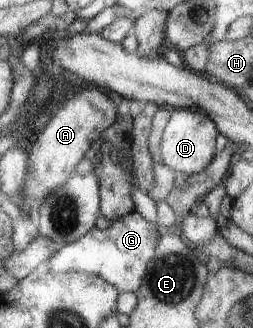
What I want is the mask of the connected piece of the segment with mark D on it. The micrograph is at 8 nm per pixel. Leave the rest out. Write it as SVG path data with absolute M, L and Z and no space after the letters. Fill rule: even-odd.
M177 109L172 112L164 131L162 139L159 142L160 159L169 171L174 170L176 173L184 175L193 175L199 173L212 161L215 150L215 139L218 133L214 121L204 115L202 111L189 109Z

